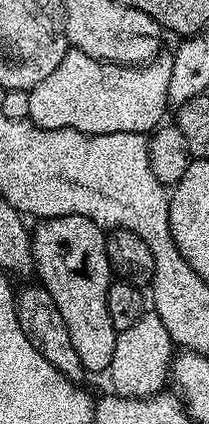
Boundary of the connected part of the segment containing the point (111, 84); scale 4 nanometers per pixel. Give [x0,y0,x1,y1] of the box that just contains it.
[26,50,171,135]

